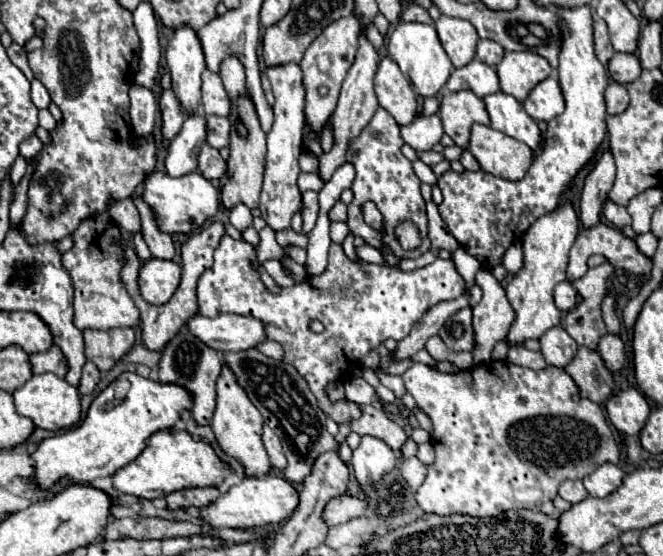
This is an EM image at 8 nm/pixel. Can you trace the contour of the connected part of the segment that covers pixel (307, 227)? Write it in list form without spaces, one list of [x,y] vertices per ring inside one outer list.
[[[303,192],[303,206],[301,206],[301,216],[303,216],[303,232],[309,234],[317,222],[319,216],[319,200],[317,192]]]

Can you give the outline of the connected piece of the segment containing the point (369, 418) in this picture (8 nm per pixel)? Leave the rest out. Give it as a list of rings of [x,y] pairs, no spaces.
[[[361,404],[361,418],[351,420],[351,430],[361,436],[371,434],[381,438],[393,448],[393,452],[399,452],[403,442],[407,440],[405,430],[393,420],[389,420],[383,410],[377,410],[375,406],[365,406],[365,404]]]

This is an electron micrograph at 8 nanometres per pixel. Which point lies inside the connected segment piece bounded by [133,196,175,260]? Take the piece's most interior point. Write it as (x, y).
(160, 243)

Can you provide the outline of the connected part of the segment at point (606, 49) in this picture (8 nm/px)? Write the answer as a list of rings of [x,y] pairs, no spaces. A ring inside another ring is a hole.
[[[593,18],[593,32],[595,32],[595,54],[603,64],[607,64],[611,60],[611,56],[615,54],[611,42],[609,42],[607,24],[601,18]]]

